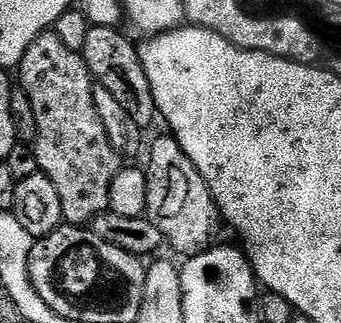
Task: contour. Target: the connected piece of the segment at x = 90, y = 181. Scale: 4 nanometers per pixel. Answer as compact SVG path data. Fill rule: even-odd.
M47 31L26 48L18 72L19 88L29 96L38 125L34 150L39 172L48 176L58 190L64 221L87 226L109 212L110 191L122 168L122 157L111 145L98 117L92 72L86 67L84 54L70 51L55 31Z

